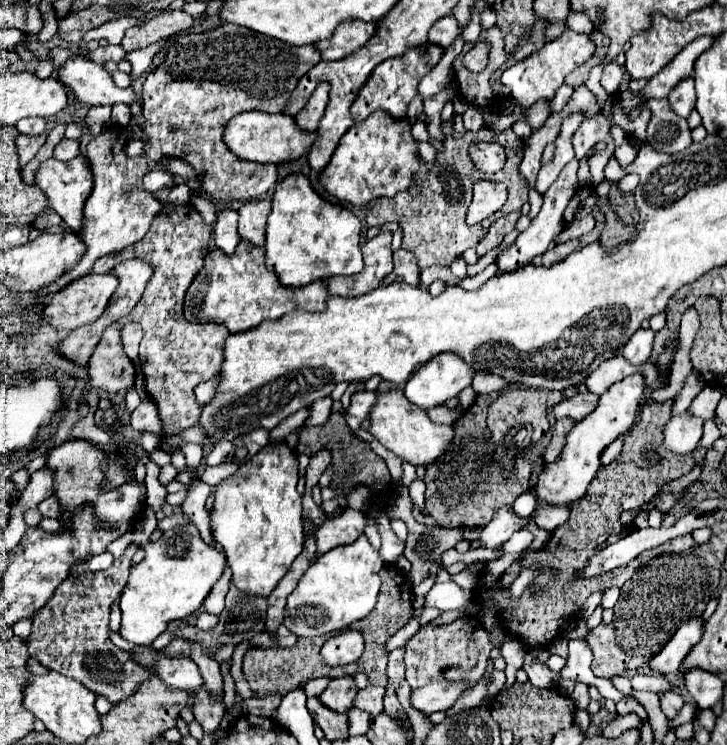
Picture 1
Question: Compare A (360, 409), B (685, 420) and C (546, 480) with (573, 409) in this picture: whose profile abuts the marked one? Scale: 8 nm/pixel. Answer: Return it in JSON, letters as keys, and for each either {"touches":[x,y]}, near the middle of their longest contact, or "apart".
{"A":"apart","B":"apart","C":{"touches":[590,411]}}

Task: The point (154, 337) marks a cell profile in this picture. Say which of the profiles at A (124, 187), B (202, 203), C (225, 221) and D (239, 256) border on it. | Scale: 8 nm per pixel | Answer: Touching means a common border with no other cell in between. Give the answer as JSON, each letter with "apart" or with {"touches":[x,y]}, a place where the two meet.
{"A":{"touches":[134,241]},"B":{"touches":[199,214]},"C":{"touches":[211,234]},"D":{"touches":[184,301]}}

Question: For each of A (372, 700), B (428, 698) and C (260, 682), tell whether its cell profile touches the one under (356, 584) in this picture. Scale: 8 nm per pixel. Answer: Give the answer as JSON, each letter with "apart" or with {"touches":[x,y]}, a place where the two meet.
{"A":"apart","B":"apart","C":{"touches":[311,637]}}

